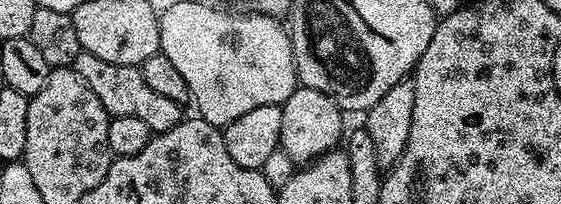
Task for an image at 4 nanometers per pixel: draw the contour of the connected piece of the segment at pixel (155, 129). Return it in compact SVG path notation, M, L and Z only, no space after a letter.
M83 52L73 62L71 68L76 74L83 76L87 88L91 88L95 96L99 96L99 104L103 104L103 108L112 117L135 116L135 120L143 120L143 124L147 124L147 128L153 134L167 132L181 122L182 103L171 100L160 92L154 92L148 86L147 80L143 80L141 71L136 66L107 64L107 60L99 60L99 56Z

